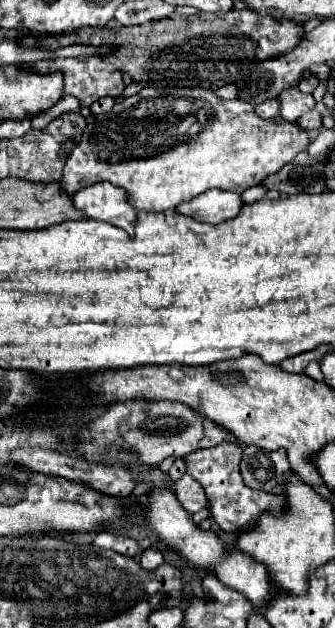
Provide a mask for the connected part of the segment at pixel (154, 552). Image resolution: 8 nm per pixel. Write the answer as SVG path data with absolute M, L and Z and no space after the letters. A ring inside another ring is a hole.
M148 547L148 549L142 553L142 561L140 561L140 565L142 565L144 569L156 569L162 561L164 561L162 553L160 553L158 549L154 549L154 547Z

